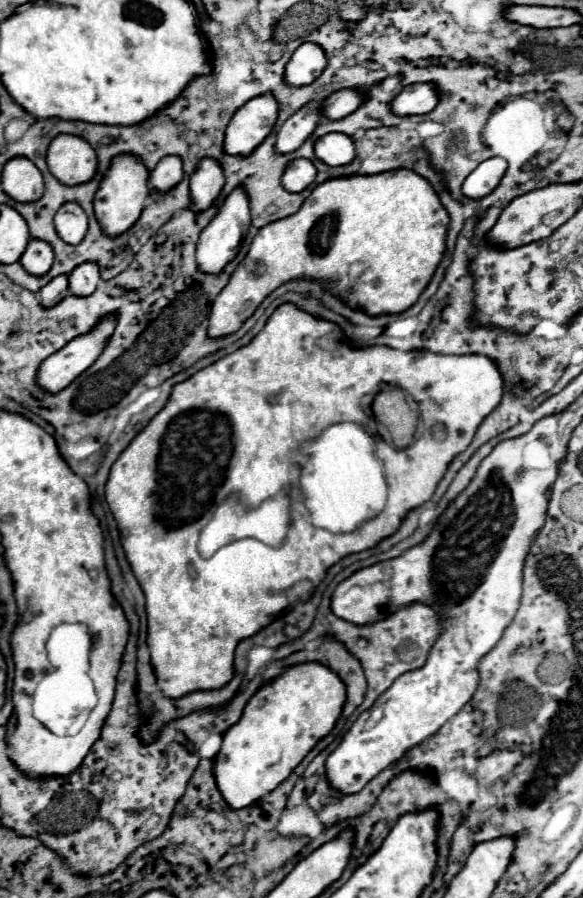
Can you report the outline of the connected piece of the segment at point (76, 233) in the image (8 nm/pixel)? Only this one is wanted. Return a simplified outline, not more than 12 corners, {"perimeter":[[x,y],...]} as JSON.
{"perimeter":[[64,203],[54,227],[64,243],[78,245],[88,217],[78,203]]}

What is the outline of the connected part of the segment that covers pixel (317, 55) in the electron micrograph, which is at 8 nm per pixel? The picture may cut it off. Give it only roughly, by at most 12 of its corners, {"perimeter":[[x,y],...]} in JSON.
{"perimeter":[[316,43],[300,45],[286,65],[290,87],[310,85],[326,67]]}

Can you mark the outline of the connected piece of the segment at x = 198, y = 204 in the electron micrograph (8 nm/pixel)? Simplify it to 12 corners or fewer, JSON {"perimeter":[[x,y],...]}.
{"perimeter":[[202,159],[190,175],[190,209],[206,211],[224,187],[218,163]]}

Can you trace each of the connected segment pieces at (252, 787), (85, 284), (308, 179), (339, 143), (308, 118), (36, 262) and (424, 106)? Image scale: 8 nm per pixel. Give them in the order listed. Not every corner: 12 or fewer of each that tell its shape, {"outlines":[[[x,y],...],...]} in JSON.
{"outlines":[[[294,665],[224,733],[214,777],[242,809],[332,731],[344,683]],[[96,263],[78,265],[68,275],[68,291],[76,297],[94,293],[100,281]],[[294,159],[282,177],[286,191],[300,193],[316,179],[308,159]],[[344,133],[316,141],[316,157],[326,165],[348,165],[354,141]],[[302,107],[276,133],[276,153],[294,153],[316,129],[320,109]],[[32,239],[20,257],[30,275],[50,271],[54,251],[48,243]],[[428,83],[404,87],[390,103],[398,117],[426,115],[436,107]]]}

